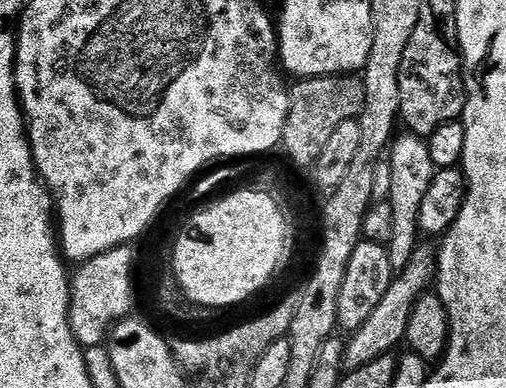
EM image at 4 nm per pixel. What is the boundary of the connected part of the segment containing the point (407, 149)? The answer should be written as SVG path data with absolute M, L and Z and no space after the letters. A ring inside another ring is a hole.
M409 131L395 136L389 150L388 160L392 171L392 189L389 197L392 207L392 239L388 246L388 256L394 271L406 268L408 262L416 256L414 248L418 245L420 230L420 205L424 203L424 195L428 195L428 187L432 183L436 168L429 154L430 146L417 133Z

